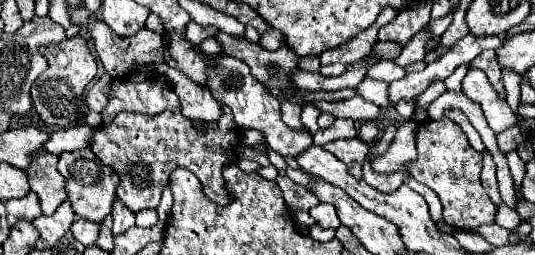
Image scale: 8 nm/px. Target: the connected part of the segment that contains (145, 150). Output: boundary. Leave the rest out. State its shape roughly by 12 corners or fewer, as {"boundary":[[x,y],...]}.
{"boundary":[[182,110],[118,114],[92,152],[118,200],[156,208],[174,168],[224,200],[242,136],[232,110],[198,128]]}

